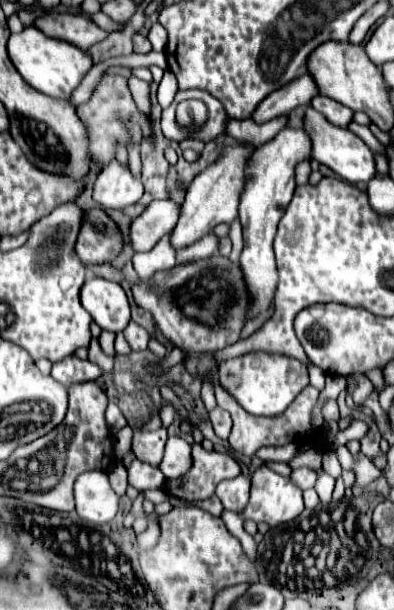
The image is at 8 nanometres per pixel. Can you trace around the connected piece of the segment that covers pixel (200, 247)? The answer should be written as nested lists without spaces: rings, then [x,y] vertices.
[[[211,232],[205,238],[201,238],[199,242],[195,242],[193,246],[177,250],[177,262],[193,262],[193,260],[209,258],[209,256],[217,254],[217,242],[219,242],[219,238]]]

